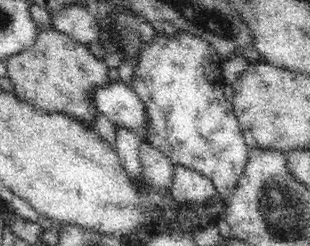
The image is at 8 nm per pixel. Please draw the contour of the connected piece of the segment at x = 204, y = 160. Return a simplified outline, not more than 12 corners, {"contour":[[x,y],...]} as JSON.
{"contour":[[193,32],[138,49],[149,143],[223,201],[250,147],[225,59]]}

